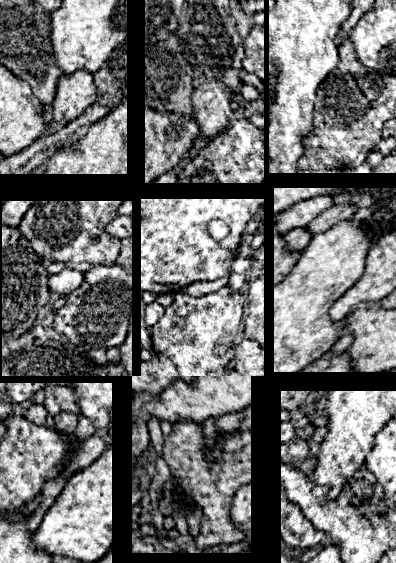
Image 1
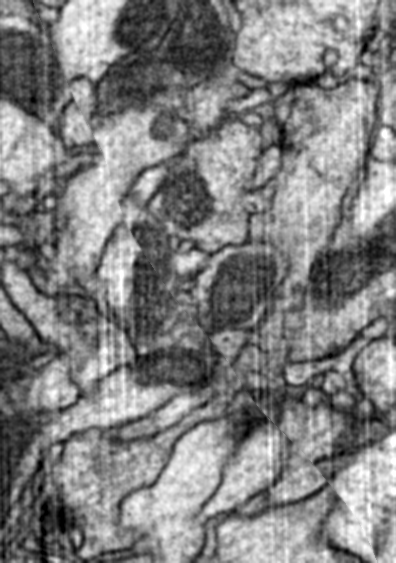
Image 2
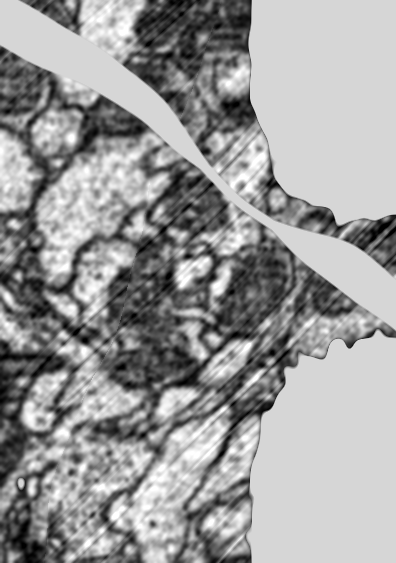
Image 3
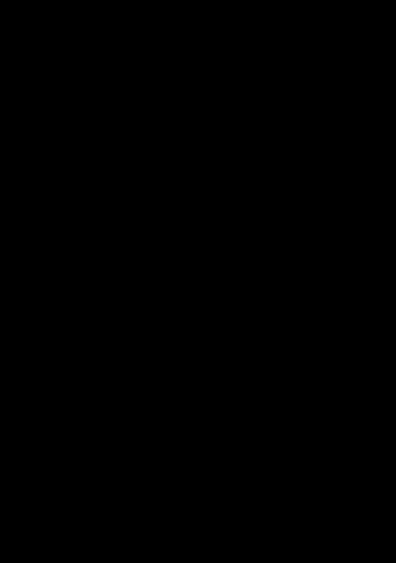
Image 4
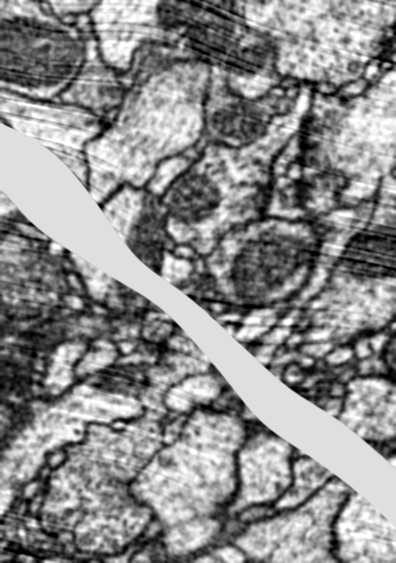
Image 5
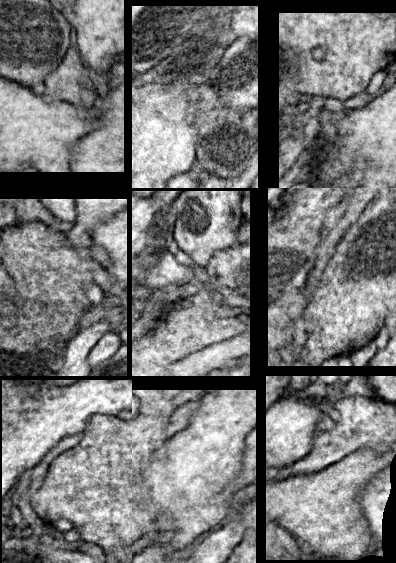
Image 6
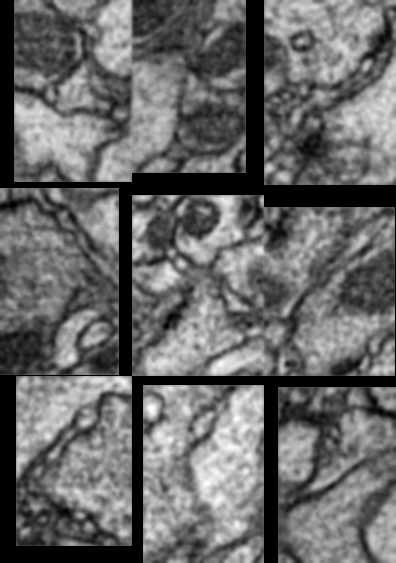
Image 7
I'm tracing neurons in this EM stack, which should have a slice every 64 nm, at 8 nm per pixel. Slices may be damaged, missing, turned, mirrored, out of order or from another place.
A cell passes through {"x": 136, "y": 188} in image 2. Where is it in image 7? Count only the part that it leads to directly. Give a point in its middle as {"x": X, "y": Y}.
{"x": 163, "y": 167}

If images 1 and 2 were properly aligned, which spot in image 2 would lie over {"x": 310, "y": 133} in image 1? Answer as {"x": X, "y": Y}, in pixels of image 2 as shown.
{"x": 300, "y": 323}

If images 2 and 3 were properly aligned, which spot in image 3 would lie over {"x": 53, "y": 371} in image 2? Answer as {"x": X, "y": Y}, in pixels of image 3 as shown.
{"x": 30, "y": 395}

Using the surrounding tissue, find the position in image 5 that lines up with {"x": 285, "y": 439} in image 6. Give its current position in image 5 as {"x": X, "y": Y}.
{"x": 269, "y": 473}

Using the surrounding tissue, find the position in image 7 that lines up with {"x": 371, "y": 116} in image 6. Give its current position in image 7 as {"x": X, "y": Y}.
{"x": 357, "y": 109}

